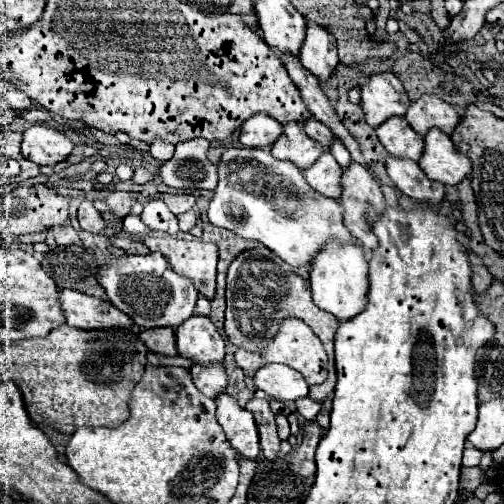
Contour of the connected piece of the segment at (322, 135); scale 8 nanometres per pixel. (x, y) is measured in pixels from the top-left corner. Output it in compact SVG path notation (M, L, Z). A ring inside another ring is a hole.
M311 116L309 120L305 120L305 122L301 124L301 128L305 130L307 136L311 136L313 140L319 140L325 148L329 146L329 142L331 142L331 138L333 138L333 132L331 132L323 122L315 120L313 116Z

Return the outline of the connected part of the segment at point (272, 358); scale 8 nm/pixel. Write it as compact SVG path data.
M293 316L281 320L277 334L261 350L251 352L251 350L245 350L243 346L237 346L237 350L235 350L235 362L243 370L243 374L249 376L249 378L253 378L255 372L261 366L271 364L271 362L281 362L281 364L287 364L287 366L295 368L297 372L303 374L303 378L311 386L313 384L321 384L327 378L327 354L325 354L325 350L321 346L321 340L313 334L313 330L303 320L293 318Z

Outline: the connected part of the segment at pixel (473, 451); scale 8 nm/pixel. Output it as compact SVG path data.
M467 442L463 452L463 466L479 466L481 456L483 456L483 452L477 450L477 448L473 448L473 444Z

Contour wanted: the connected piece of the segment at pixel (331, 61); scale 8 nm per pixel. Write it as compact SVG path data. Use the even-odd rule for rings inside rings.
M307 20L305 40L299 50L299 60L311 74L327 80L333 68L339 64L337 40L333 38L333 34L325 32L323 26L319 26L313 20Z

